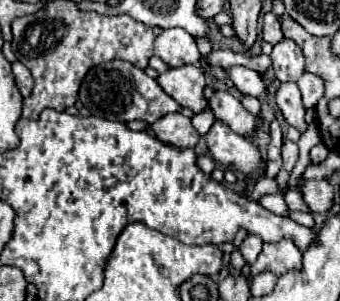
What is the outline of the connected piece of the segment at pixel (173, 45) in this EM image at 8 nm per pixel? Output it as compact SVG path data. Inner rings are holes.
M165 29L155 39L155 55L161 57L169 67L181 67L181 65L199 65L201 53L197 49L197 43L185 29Z

